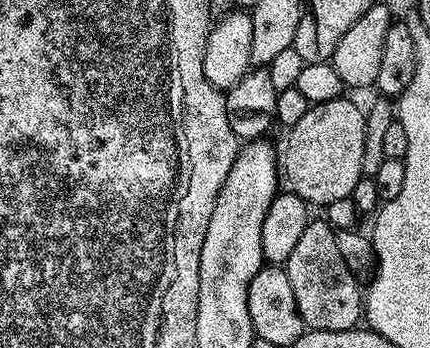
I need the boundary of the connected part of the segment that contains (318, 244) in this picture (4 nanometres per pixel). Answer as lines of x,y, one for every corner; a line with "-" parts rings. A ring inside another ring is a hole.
309,219
286,265
298,314
304,319
305,329
313,332
349,332
362,320
362,288
342,262
336,234
337,229
327,219

